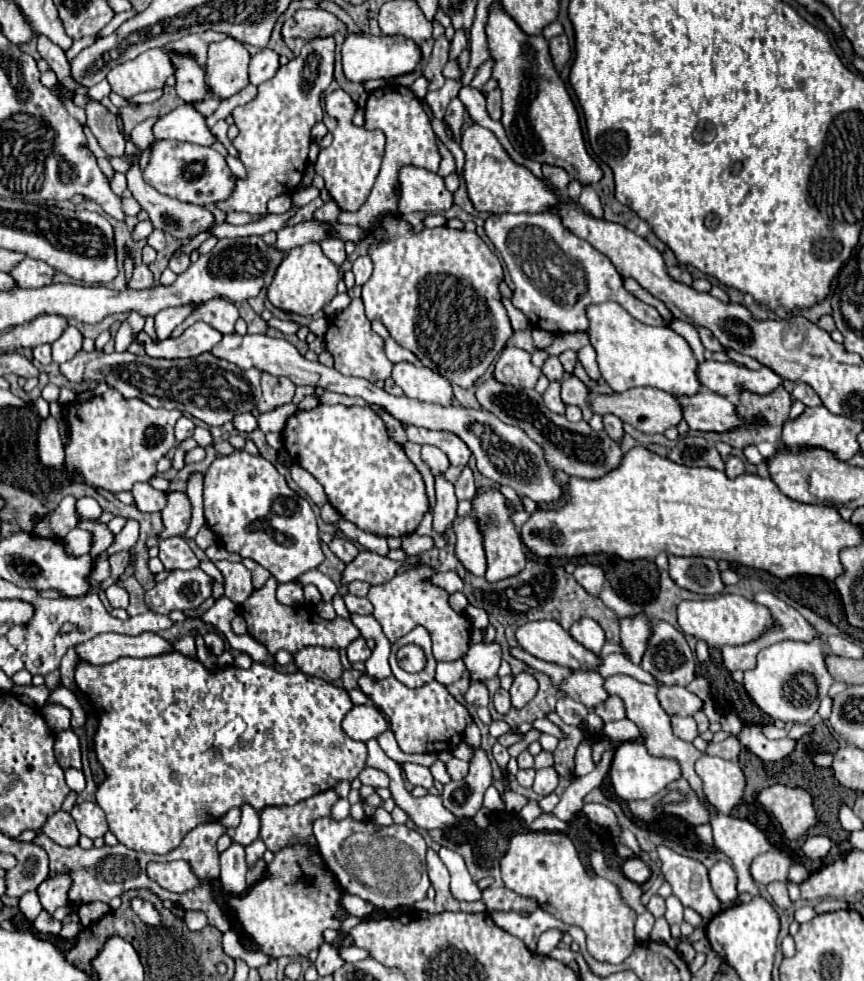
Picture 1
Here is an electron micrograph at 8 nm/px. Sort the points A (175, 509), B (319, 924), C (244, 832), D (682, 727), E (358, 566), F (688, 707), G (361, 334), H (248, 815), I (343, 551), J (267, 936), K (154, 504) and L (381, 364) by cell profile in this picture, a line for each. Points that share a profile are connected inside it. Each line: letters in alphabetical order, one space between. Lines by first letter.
A
B J
C H
D
E
F
G L
I
K

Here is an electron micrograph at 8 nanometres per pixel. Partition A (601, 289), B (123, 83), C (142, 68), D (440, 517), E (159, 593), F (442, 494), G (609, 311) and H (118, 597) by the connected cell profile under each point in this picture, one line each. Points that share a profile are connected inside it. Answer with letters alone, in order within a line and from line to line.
A
B C
D F
E
G
H

